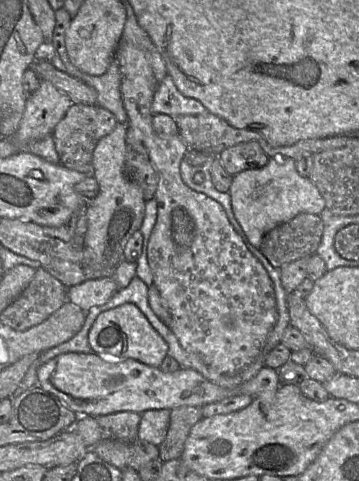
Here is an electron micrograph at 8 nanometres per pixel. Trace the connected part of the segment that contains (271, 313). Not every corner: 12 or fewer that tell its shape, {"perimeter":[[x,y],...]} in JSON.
{"perimeter":[[121,37],[132,128],[158,175],[153,284],[183,348],[234,375],[277,321],[272,280],[154,131],[158,82]]}

